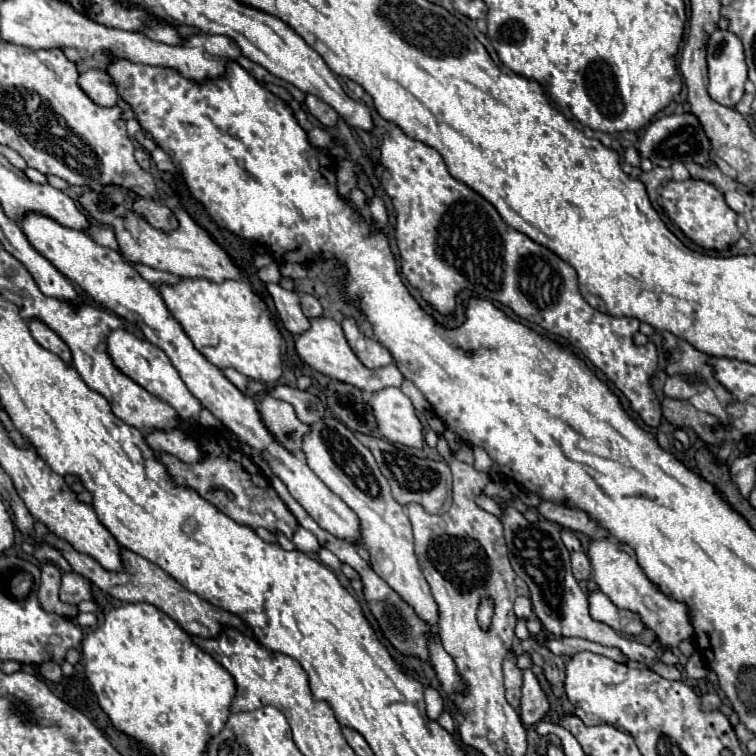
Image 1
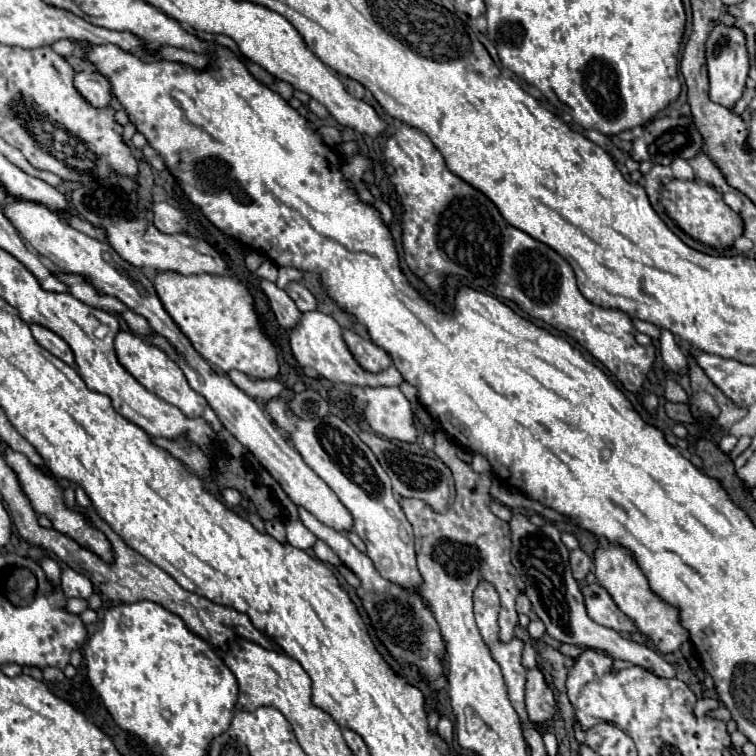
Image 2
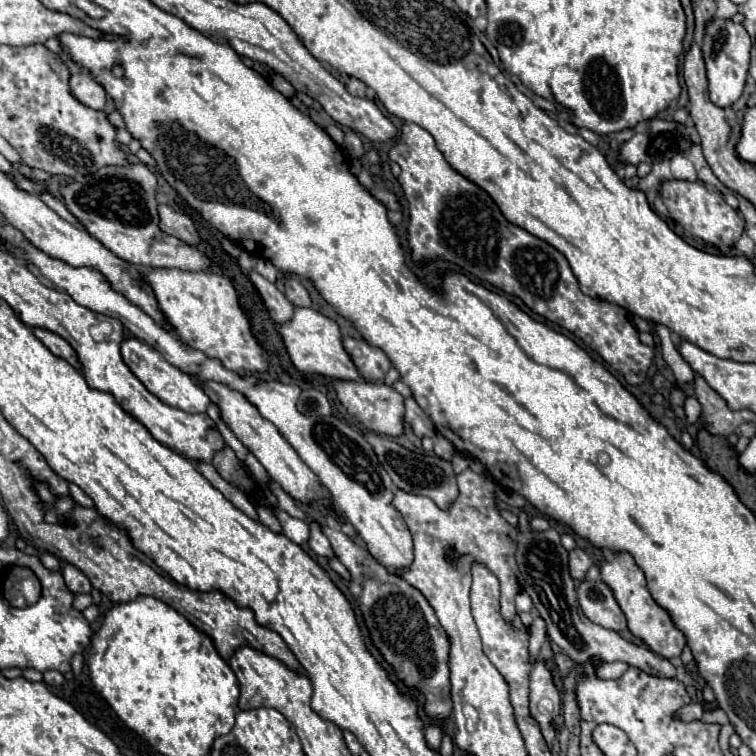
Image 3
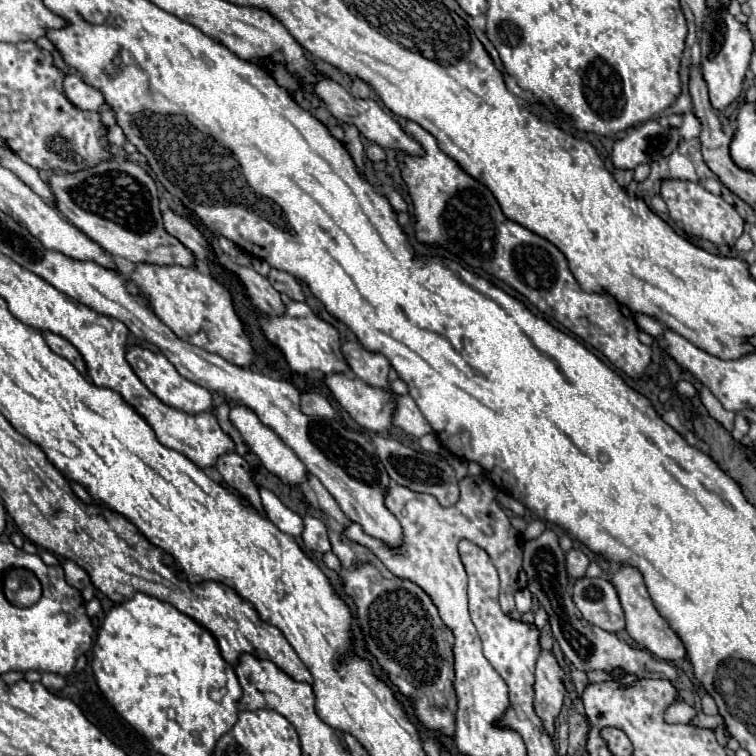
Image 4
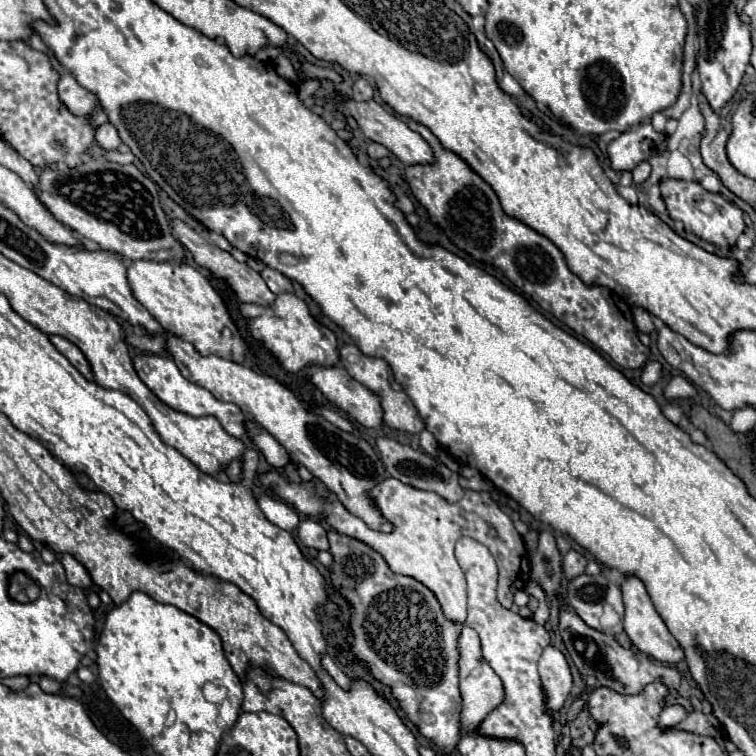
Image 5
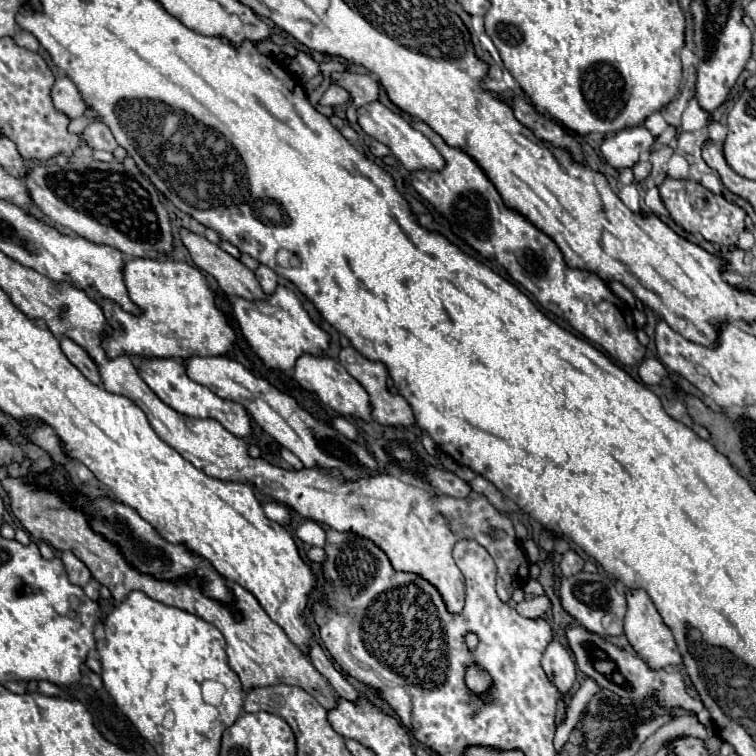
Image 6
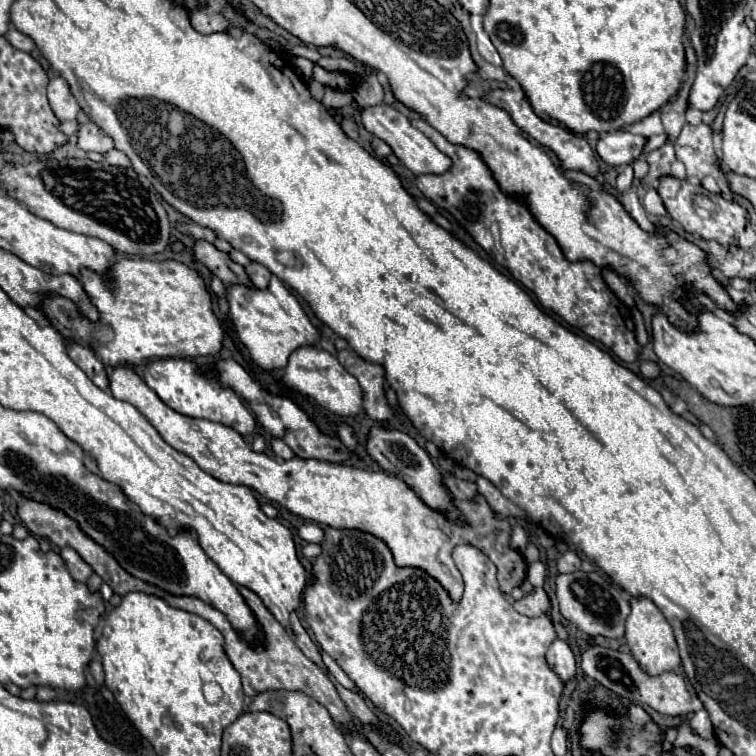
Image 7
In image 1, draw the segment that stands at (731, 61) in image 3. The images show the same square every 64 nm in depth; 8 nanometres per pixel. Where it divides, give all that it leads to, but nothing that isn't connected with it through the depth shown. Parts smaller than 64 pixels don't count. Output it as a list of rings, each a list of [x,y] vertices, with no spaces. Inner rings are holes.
[[[716,30],[708,40],[708,76],[710,76],[710,84],[708,84],[710,96],[718,104],[734,108],[744,96],[744,84],[748,80],[748,72],[746,72],[742,42],[738,40],[738,36],[734,36],[728,30]]]

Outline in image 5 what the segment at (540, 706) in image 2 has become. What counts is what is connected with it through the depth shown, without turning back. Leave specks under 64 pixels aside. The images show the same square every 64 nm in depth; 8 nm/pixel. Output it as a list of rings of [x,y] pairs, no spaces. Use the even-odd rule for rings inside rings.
[[[546,646],[538,660],[538,674],[544,690],[544,706],[548,714],[556,714],[572,688],[572,674],[560,650]]]

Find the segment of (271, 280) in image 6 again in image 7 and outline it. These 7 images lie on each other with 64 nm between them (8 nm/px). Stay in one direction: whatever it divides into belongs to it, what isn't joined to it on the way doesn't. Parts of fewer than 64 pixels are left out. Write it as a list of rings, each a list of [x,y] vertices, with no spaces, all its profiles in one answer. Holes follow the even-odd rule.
[[[252,262],[250,266],[246,266],[246,272],[248,272],[248,276],[250,276],[250,280],[254,282],[256,288],[260,288],[260,290],[266,290],[268,288],[270,278],[272,278],[272,272],[266,266],[262,266],[258,262]]]

